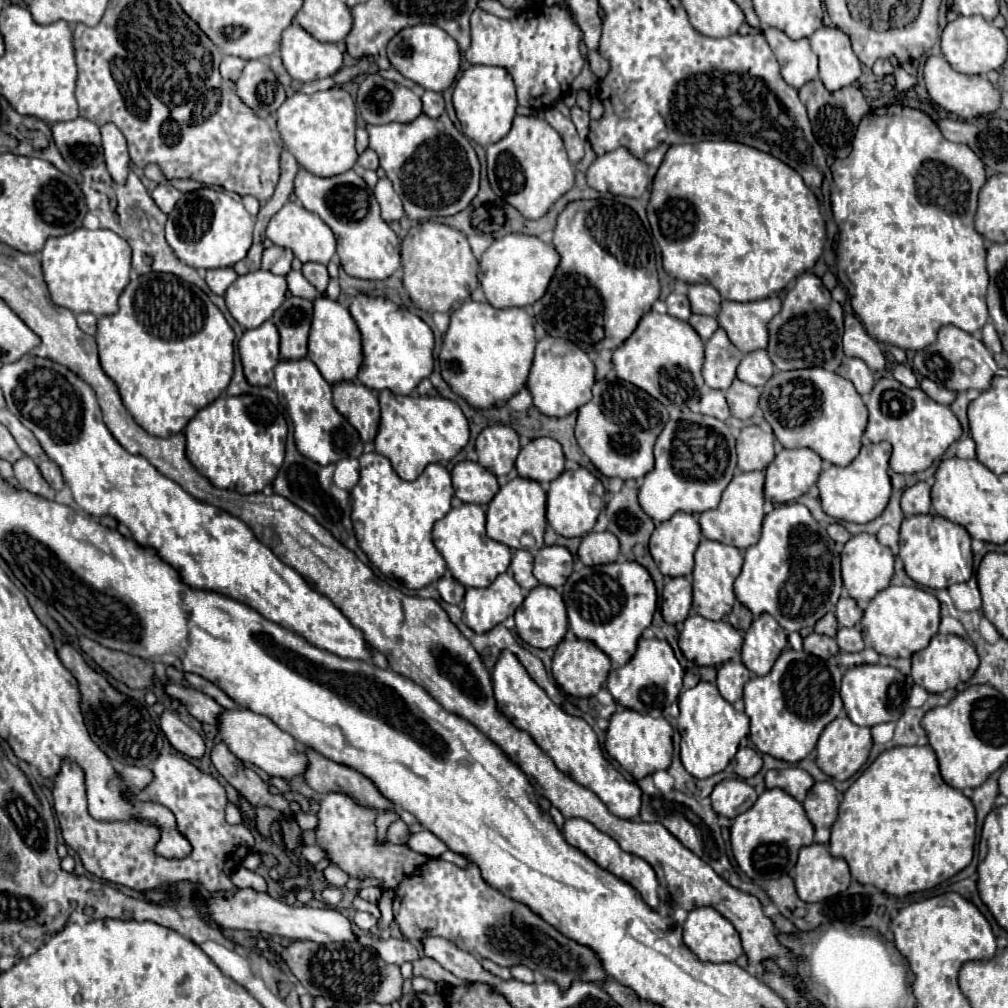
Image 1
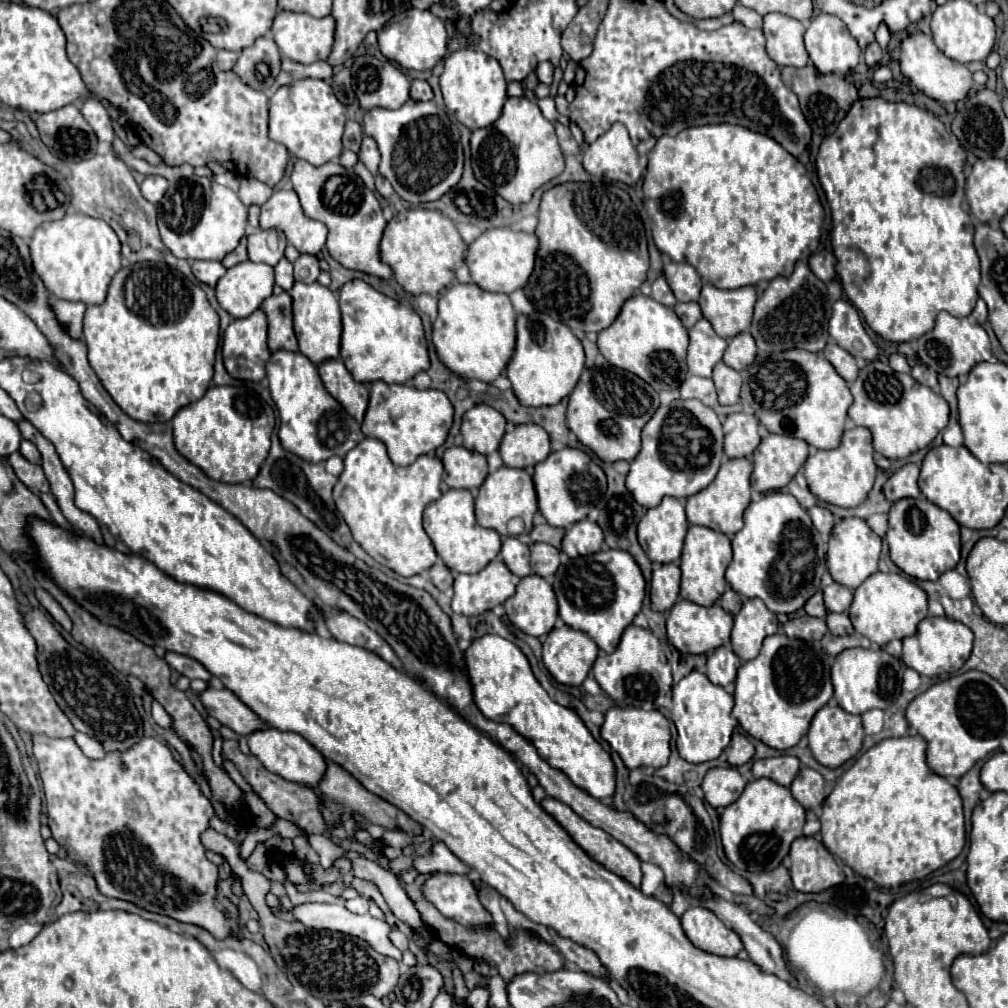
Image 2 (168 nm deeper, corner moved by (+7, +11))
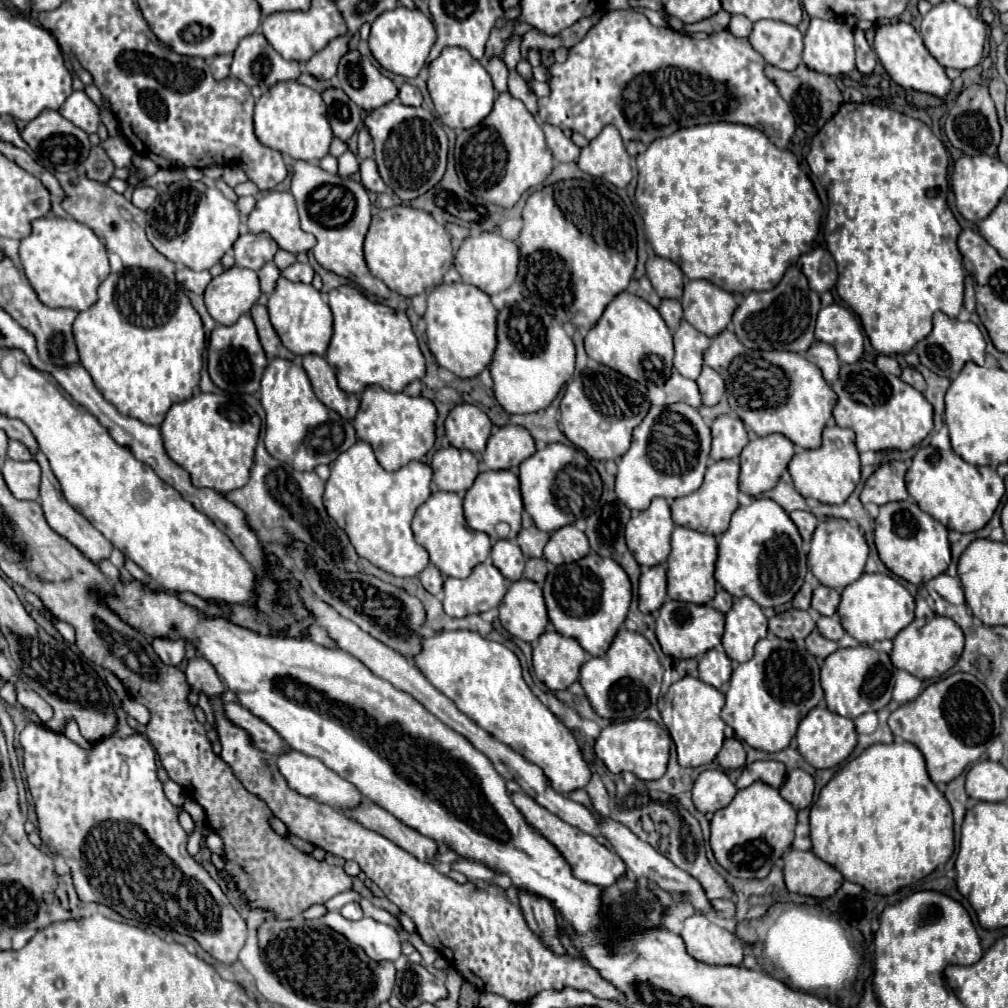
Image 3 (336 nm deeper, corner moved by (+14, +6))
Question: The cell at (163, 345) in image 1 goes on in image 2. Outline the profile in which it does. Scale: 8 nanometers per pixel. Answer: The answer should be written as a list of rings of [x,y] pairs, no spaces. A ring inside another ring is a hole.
[[[141,262],[121,268],[109,284],[105,302],[87,308],[83,336],[91,368],[121,410],[139,422],[169,422],[177,410],[199,400],[211,384],[219,344],[219,316],[207,302],[205,292],[179,270],[163,262]]]

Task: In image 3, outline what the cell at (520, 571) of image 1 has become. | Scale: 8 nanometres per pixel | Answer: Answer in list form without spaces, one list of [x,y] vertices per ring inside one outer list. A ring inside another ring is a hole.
[[[500,539],[494,543],[492,553],[490,553],[494,565],[500,569],[500,573],[510,579],[510,581],[518,581],[524,573],[524,565],[526,565],[526,557],[522,555],[520,547],[516,543],[510,543],[508,539]]]

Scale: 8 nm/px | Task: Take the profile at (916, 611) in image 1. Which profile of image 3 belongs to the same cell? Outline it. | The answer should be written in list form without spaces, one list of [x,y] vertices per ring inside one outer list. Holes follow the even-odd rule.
[[[864,573],[858,581],[842,591],[842,601],[838,607],[842,627],[862,645],[872,645],[874,641],[894,639],[908,623],[914,619],[914,597],[896,579],[882,573]]]

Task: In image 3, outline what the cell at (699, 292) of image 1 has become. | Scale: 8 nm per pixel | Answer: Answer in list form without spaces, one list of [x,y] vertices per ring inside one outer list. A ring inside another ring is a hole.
[[[648,259],[646,275],[662,299],[680,299],[680,295],[684,293],[684,273],[670,259]]]

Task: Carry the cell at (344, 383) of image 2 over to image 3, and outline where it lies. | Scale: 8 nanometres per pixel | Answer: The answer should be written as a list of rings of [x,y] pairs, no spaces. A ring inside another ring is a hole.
[[[306,355],[302,357],[302,365],[308,373],[308,379],[314,387],[314,393],[316,397],[326,405],[330,407],[332,411],[340,413],[344,419],[354,419],[358,407],[360,407],[360,401],[358,401],[358,395],[352,395],[352,393],[346,393],[338,387],[336,383],[336,375],[334,375],[334,369],[326,363],[324,357],[318,357],[318,355]]]

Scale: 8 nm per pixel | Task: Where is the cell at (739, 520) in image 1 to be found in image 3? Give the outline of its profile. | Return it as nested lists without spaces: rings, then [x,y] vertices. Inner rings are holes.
[[[724,459],[724,461],[712,463],[708,467],[704,483],[698,491],[672,501],[670,509],[672,509],[674,523],[700,531],[700,533],[722,535],[728,529],[732,513],[738,509],[738,475],[740,475],[740,465],[734,459]]]

